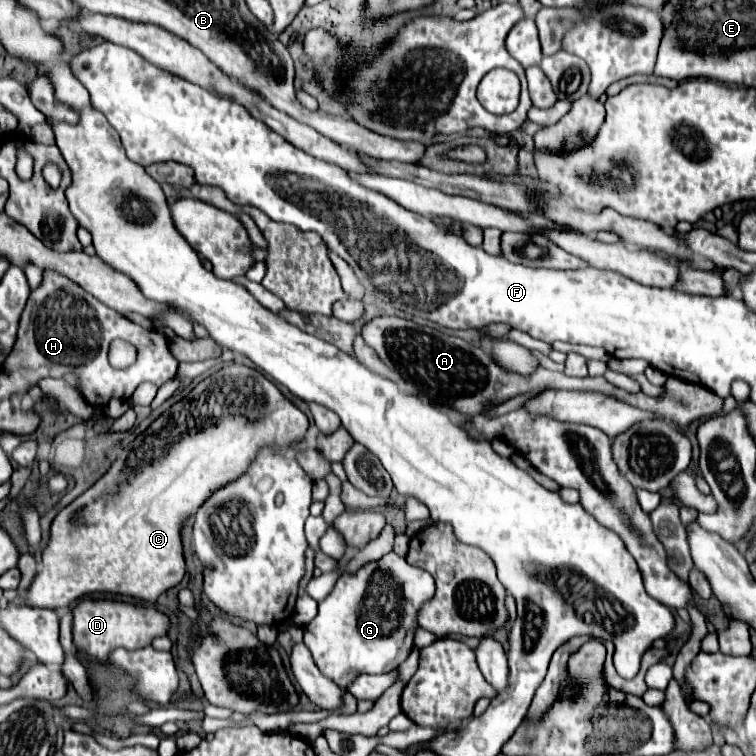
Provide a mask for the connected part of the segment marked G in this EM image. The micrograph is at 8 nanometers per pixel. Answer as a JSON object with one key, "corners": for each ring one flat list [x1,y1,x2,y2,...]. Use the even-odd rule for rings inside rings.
{"corners":[[390,552,380,560,380,566,368,564,356,574,342,574,338,578,328,598,318,604,316,618,308,626,304,626,304,644,312,652,312,658,322,676,332,680,340,690,348,690,348,686,360,674,386,674,388,670,398,668,408,658,412,650,412,636,418,626,418,606,430,600,432,594,434,578,426,570,410,566,404,558]]}

